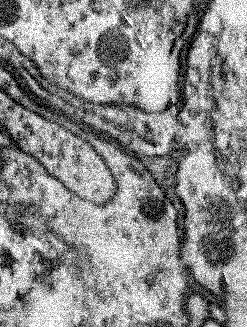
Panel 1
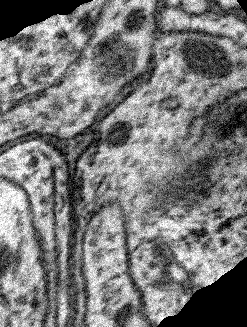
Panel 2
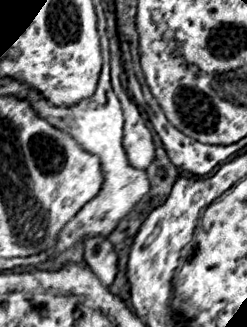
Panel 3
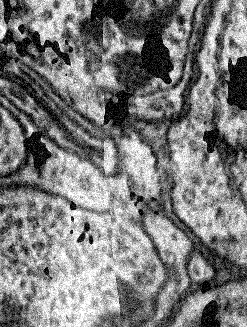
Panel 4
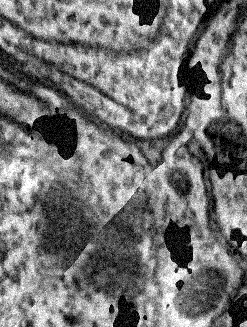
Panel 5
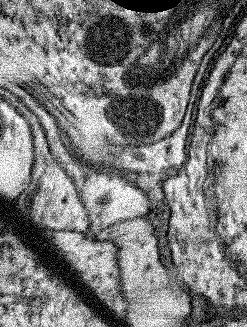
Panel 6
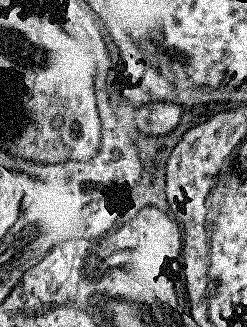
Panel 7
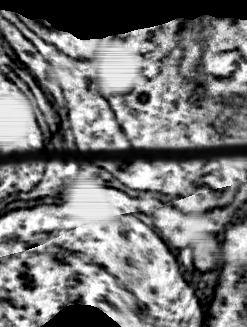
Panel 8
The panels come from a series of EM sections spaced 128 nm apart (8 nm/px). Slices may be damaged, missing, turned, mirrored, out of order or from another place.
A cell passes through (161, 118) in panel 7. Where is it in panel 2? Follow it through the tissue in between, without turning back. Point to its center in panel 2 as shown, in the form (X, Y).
(195, 0)

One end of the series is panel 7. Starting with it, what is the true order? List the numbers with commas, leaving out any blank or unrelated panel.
7, 3, 6, 4, 8, 1, 2, 5

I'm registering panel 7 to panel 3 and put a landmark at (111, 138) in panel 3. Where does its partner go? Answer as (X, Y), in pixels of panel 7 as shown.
(90, 193)

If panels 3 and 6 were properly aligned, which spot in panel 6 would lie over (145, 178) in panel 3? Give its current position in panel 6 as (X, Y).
(138, 219)

